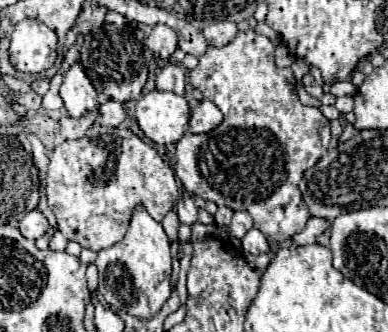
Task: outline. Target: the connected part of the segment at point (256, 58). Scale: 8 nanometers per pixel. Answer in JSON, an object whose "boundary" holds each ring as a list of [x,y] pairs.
{"boundary":[[[249,28],[247,32],[239,32],[227,46],[209,46],[207,52],[199,58],[197,68],[189,72],[189,82],[199,88],[204,98],[211,100],[225,114],[225,118],[215,130],[211,130],[211,144],[209,134],[185,134],[177,142],[175,176],[193,196],[213,200],[217,206],[229,206],[231,210],[247,210],[253,216],[255,228],[261,230],[267,240],[283,242],[299,234],[311,218],[309,208],[305,208],[299,182],[305,170],[313,168],[313,164],[317,164],[317,160],[327,154],[331,134],[329,120],[323,116],[323,112],[319,108],[307,108],[299,102],[291,68],[279,68],[273,60],[273,52],[275,46],[269,42],[269,38]]]}

